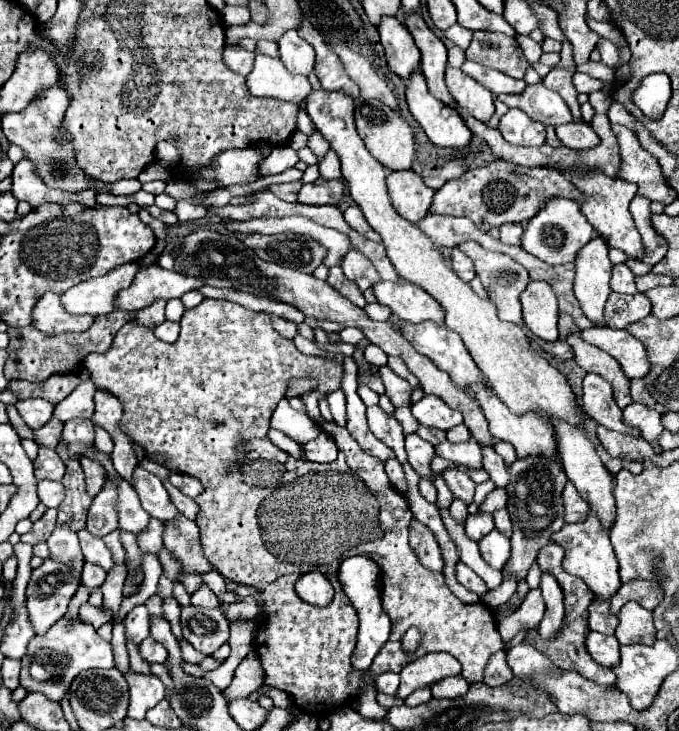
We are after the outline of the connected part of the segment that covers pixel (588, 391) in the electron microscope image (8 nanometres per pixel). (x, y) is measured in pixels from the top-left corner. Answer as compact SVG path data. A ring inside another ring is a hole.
M589 373L583 381L581 409L585 411L587 417L591 417L597 425L601 425L605 429L627 433L627 435L633 435L633 437L641 435L639 429L623 423L623 411L617 407L615 399L613 399L611 385L595 373Z

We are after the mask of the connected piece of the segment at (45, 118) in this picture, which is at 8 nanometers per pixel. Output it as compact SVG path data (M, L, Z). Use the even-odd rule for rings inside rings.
M57 81L51 89L47 89L39 99L35 99L27 109L19 113L7 113L3 115L3 133L5 137L23 149L25 159L29 159L35 165L35 173L53 189L61 191L87 191L91 189L91 177L77 165L75 161L75 147L67 139L63 145L55 141L55 133L63 125L65 109L69 107L69 95L63 89L61 81Z

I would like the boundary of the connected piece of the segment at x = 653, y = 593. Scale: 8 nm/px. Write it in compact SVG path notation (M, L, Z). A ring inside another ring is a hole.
M627 581L621 589L611 597L611 613L617 615L619 609L627 601L637 601L645 609L655 609L663 599L663 589L659 589L653 581Z

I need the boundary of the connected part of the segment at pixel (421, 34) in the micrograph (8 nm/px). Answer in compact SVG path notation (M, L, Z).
M411 13L405 17L405 27L413 35L419 51L421 51L421 71L427 79L429 91L441 99L443 103L451 105L459 111L457 103L453 103L447 87L445 87L445 67L447 67L447 49L437 39L437 35L425 25L423 17L419 13Z

